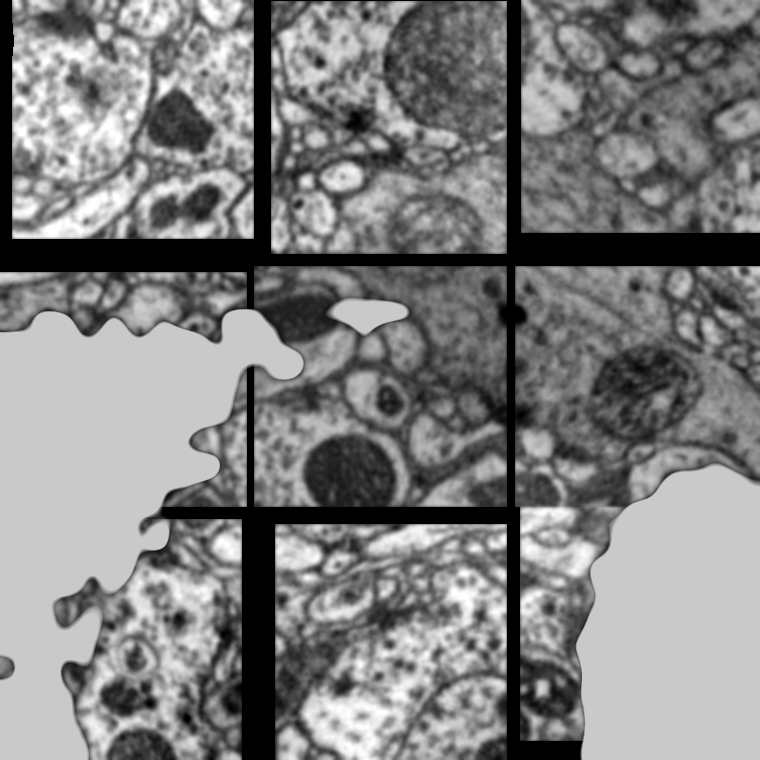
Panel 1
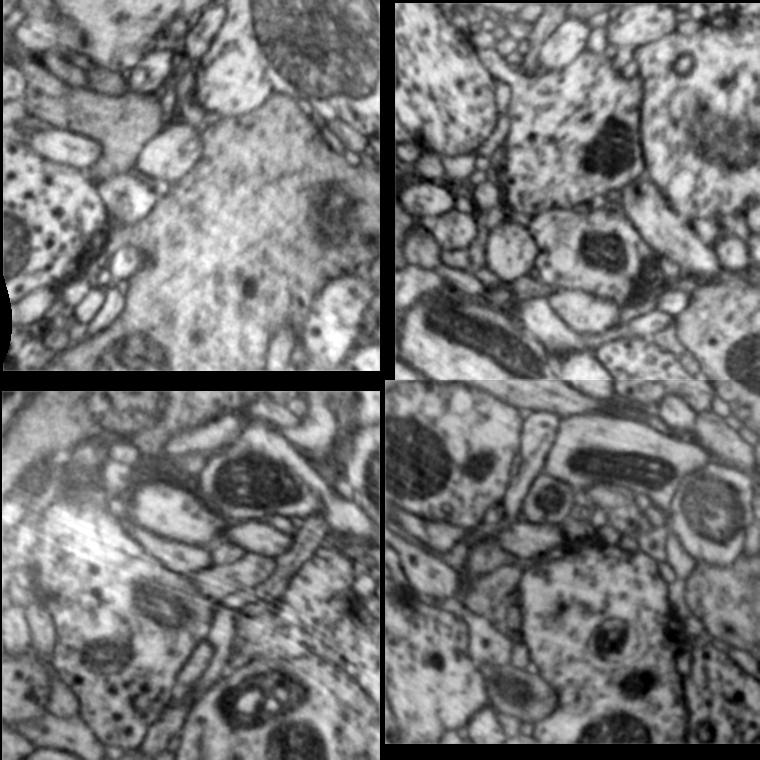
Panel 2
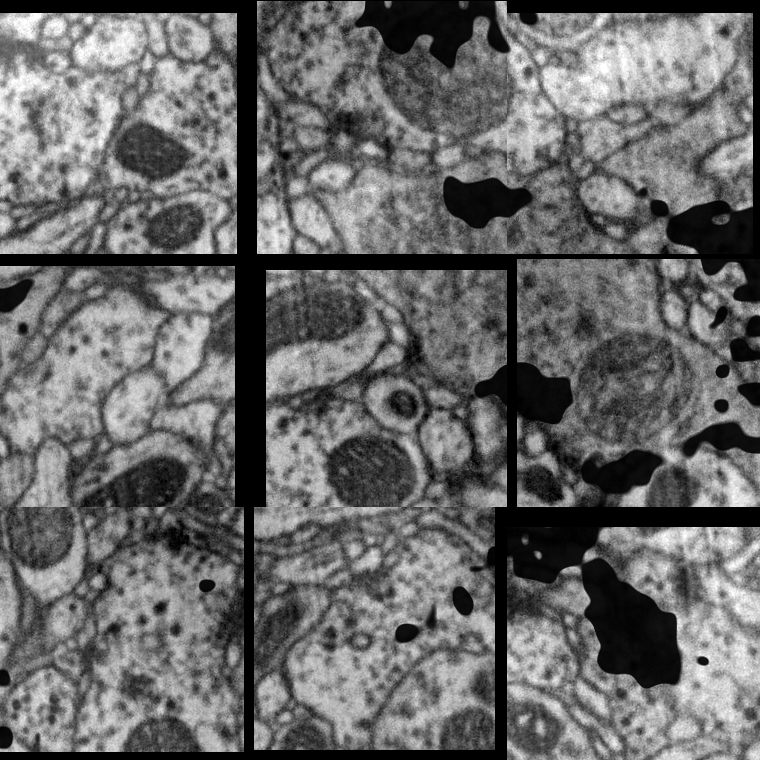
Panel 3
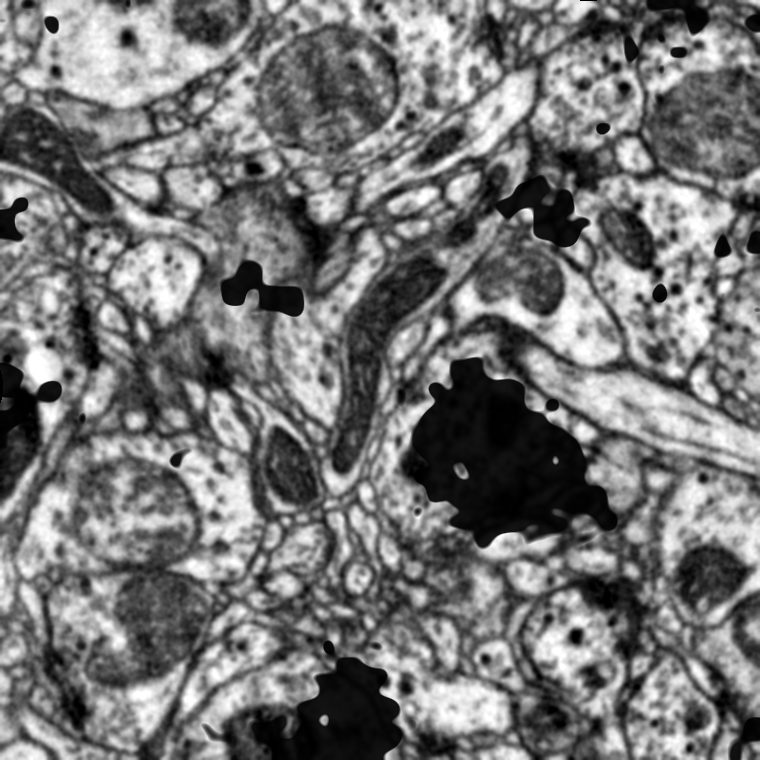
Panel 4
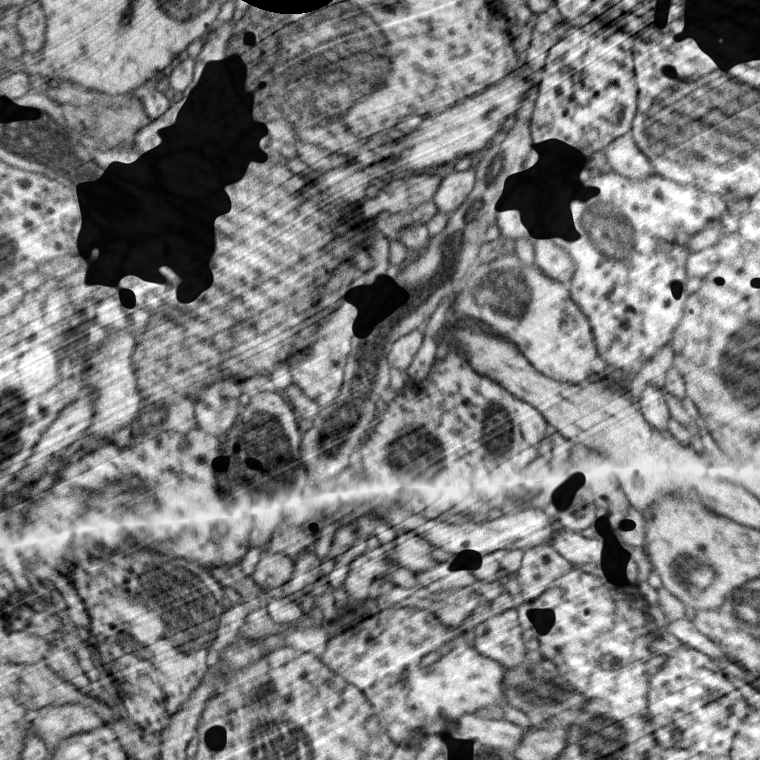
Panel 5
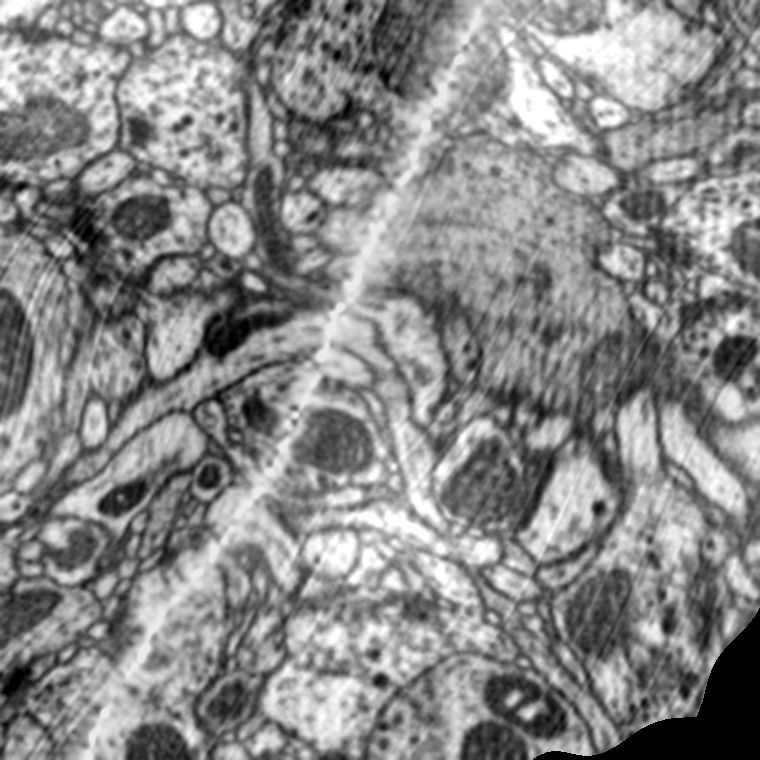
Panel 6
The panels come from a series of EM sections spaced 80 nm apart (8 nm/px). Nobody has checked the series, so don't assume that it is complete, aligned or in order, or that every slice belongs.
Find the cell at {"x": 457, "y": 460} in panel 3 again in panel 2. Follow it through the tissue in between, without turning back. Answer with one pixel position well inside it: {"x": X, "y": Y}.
{"x": 334, "y": 327}

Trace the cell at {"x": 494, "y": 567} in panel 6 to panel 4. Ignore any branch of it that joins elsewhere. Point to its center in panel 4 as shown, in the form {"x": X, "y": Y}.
{"x": 286, "y": 584}

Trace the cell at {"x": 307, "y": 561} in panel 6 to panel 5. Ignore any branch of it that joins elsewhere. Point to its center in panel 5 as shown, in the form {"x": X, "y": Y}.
{"x": 414, "y": 553}

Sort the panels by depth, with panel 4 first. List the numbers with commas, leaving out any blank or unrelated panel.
4, 5, 6, 2, 1, 3

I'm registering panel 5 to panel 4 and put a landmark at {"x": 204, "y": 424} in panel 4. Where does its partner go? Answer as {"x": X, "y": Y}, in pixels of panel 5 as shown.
{"x": 190, "y": 414}

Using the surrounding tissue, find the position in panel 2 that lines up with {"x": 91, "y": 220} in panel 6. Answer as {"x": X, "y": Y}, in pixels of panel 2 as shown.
{"x": 651, "y": 267}

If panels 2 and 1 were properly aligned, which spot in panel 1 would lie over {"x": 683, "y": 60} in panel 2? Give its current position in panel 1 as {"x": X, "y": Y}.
{"x": 111, "y": 57}

